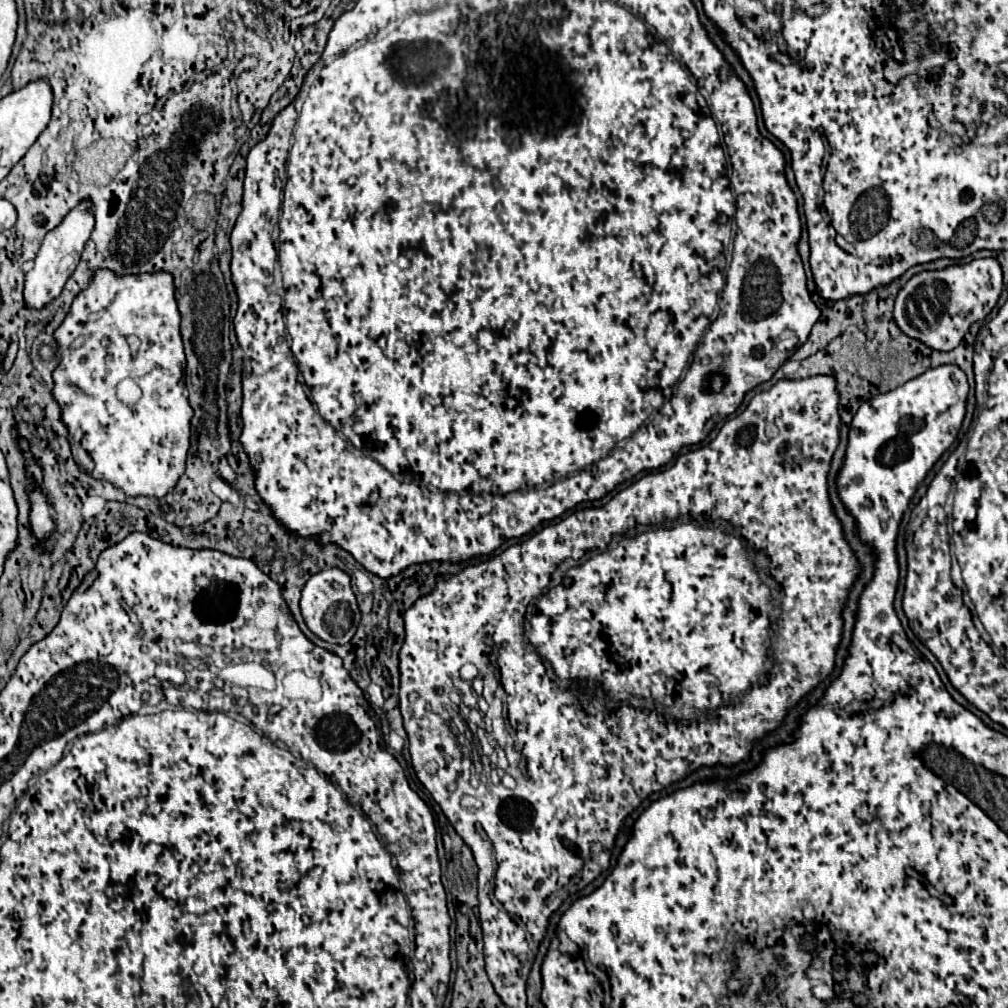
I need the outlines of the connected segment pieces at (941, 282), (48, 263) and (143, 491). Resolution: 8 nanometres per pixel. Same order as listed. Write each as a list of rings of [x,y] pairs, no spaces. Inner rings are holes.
[[[995,258],[953,264],[943,270],[923,270],[915,274],[895,298],[895,322],[911,338],[925,342],[933,350],[953,350],[977,320],[983,320],[999,300],[1003,290],[1003,270]]]
[[[81,200],[79,206],[75,206],[75,210],[71,210],[63,218],[63,222],[55,230],[47,232],[47,236],[43,238],[43,244],[41,244],[37,258],[35,258],[35,266],[25,276],[25,302],[31,308],[43,308],[45,304],[53,302],[61,294],[67,278],[73,274],[75,266],[79,264],[85,242],[89,240],[89,236],[93,232],[95,220],[93,220],[91,208],[93,208],[91,200]]]
[[[97,270],[89,288],[77,294],[67,318],[53,332],[59,364],[53,370],[55,386],[51,394],[61,408],[61,422],[67,426],[67,440],[71,442],[73,458],[81,470],[85,468],[93,478],[111,482],[127,496],[163,498],[175,488],[177,480],[185,472],[193,410],[185,394],[185,352],[179,324],[181,314],[171,274],[159,270],[155,274],[117,276],[111,270]],[[129,336],[139,336],[143,342],[135,356],[129,352]],[[123,378],[133,378],[143,392],[141,400],[133,406],[123,404],[115,396],[117,384]]]

